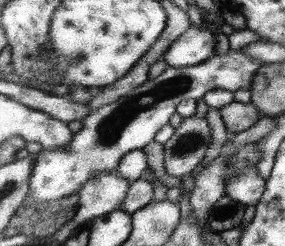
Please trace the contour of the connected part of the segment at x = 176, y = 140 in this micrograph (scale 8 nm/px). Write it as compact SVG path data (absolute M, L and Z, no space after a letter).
M191 116L181 120L170 138L163 144L164 169L167 176L185 176L204 156L211 142L205 118Z

